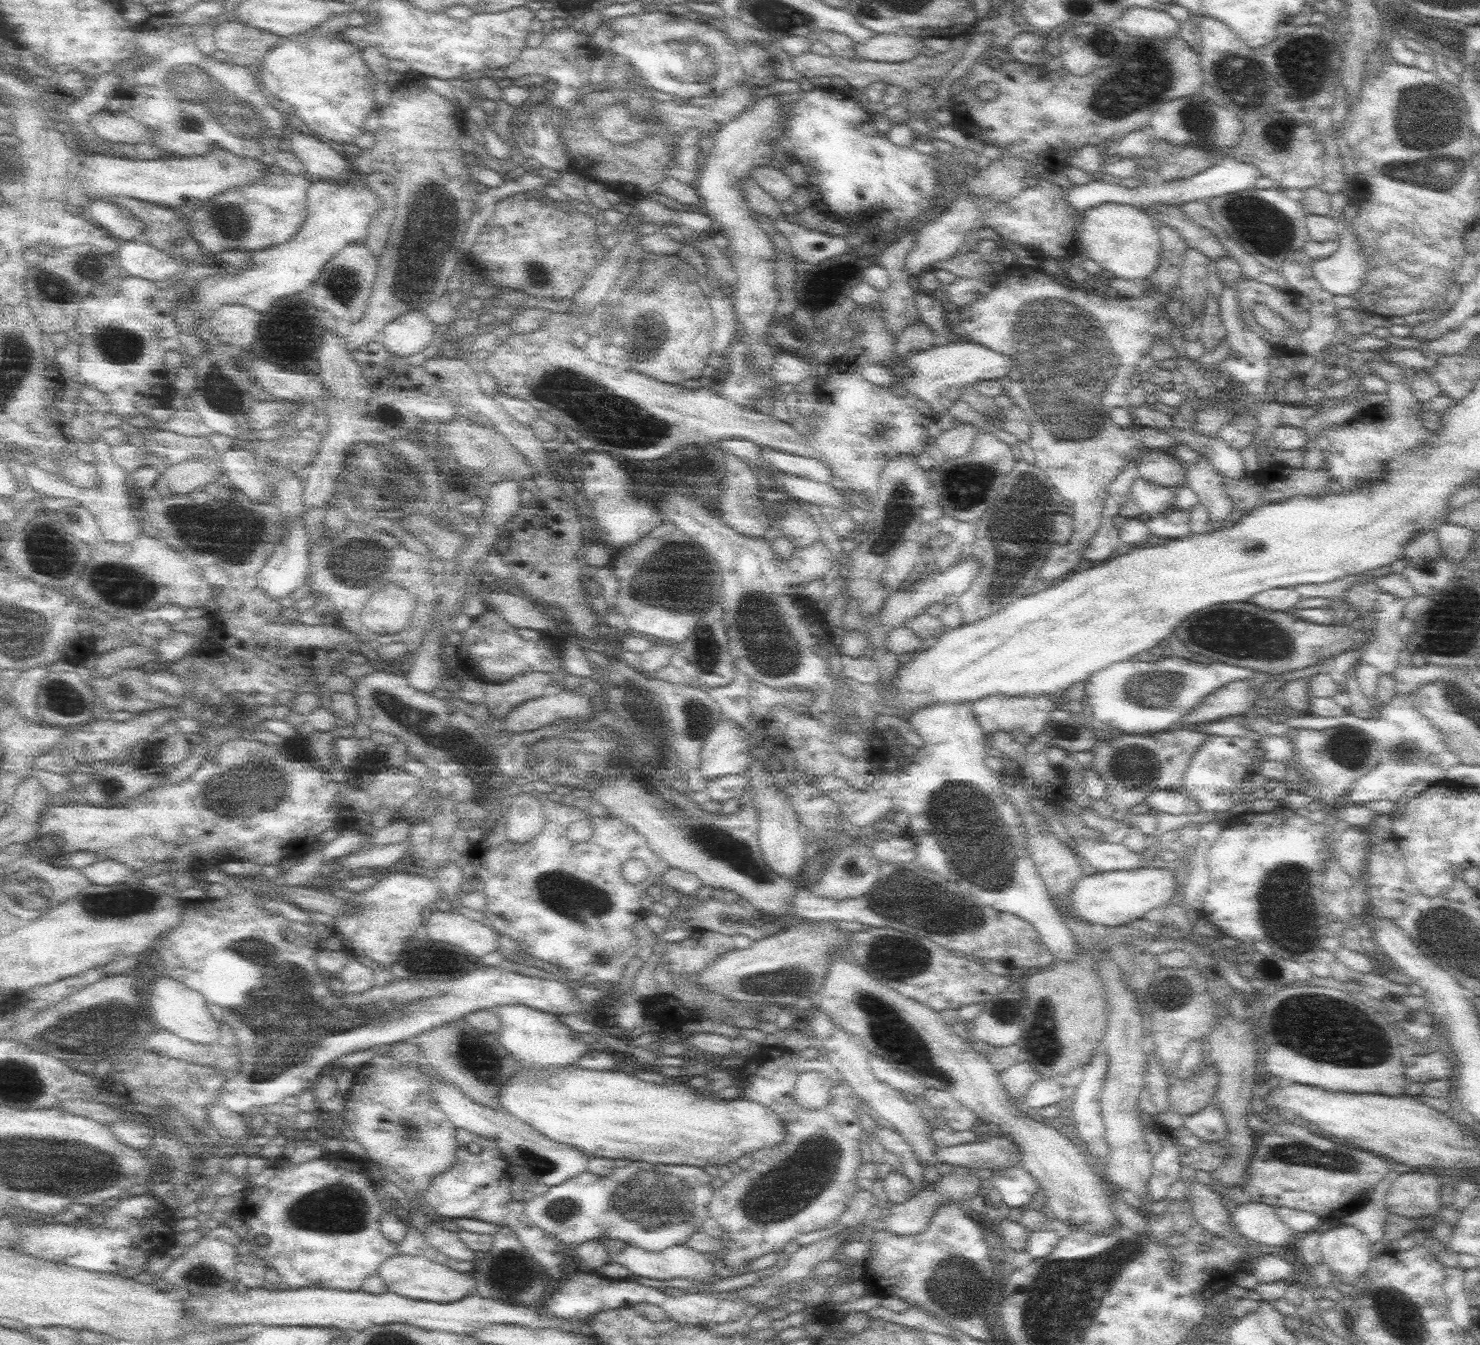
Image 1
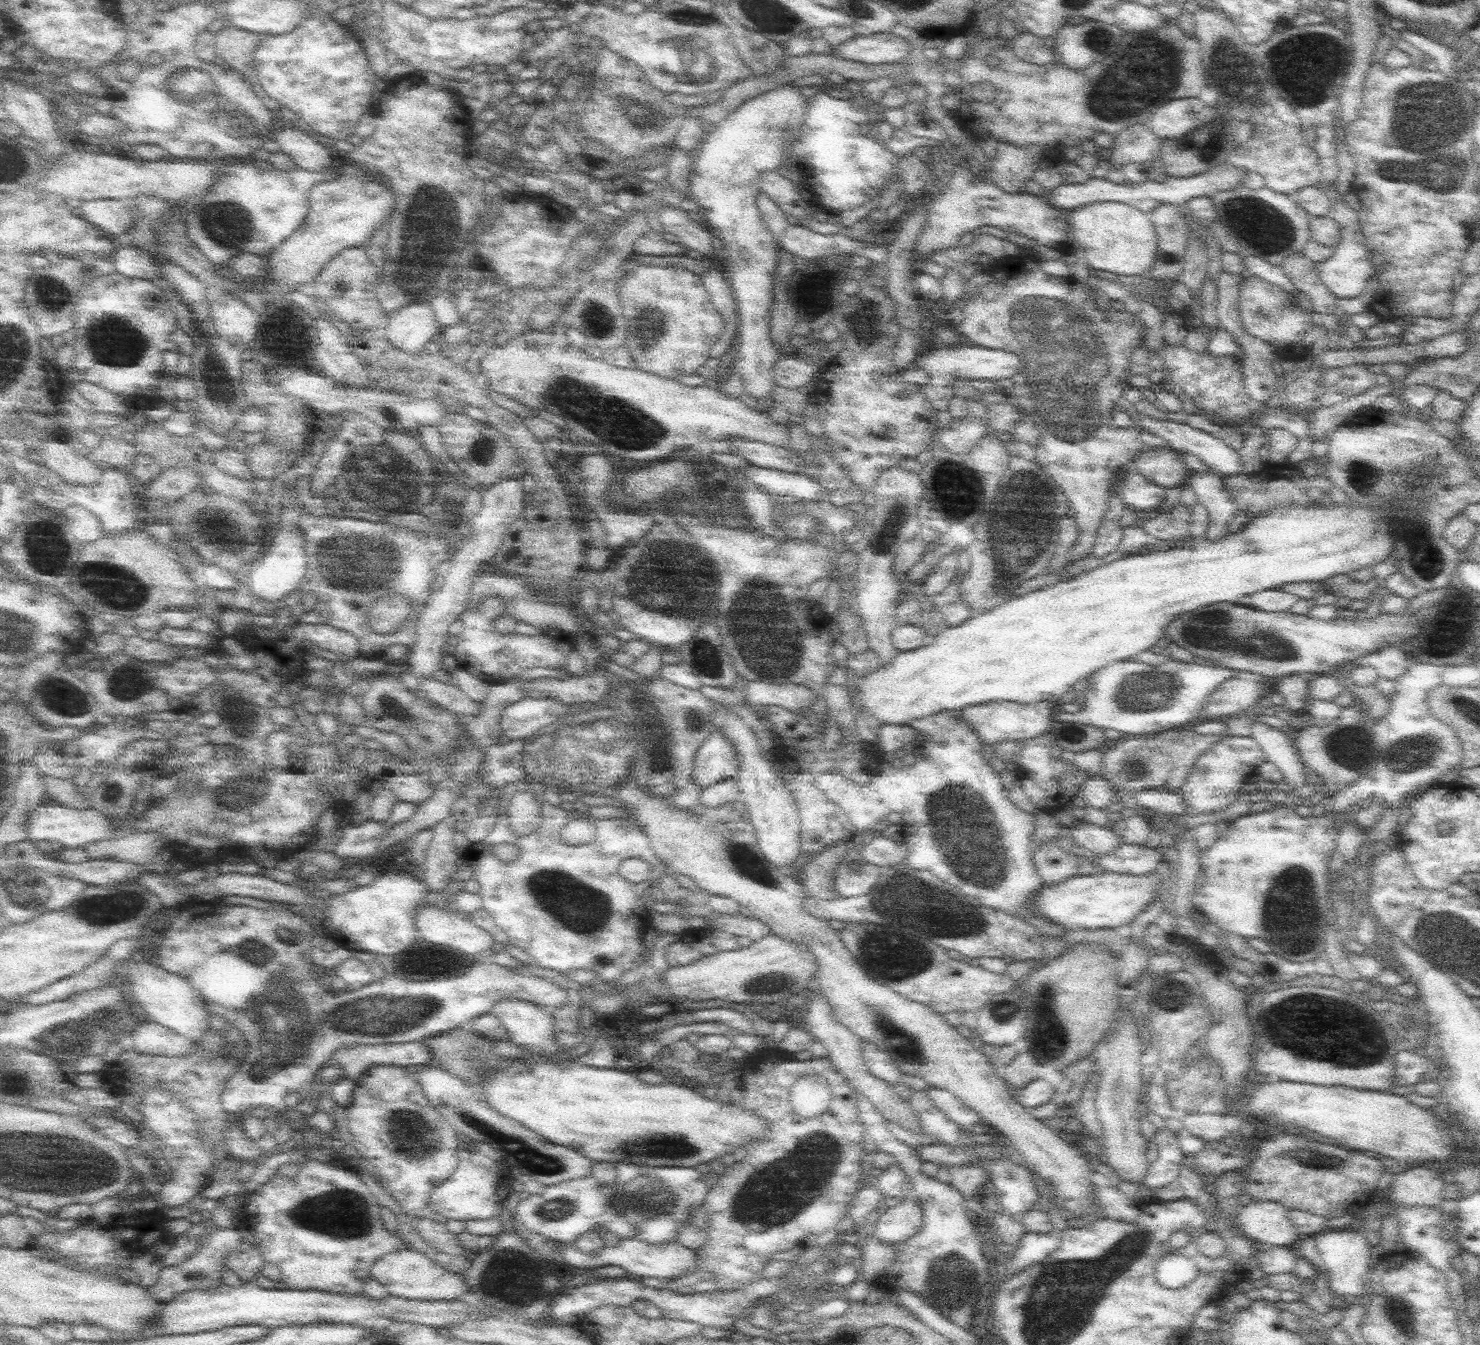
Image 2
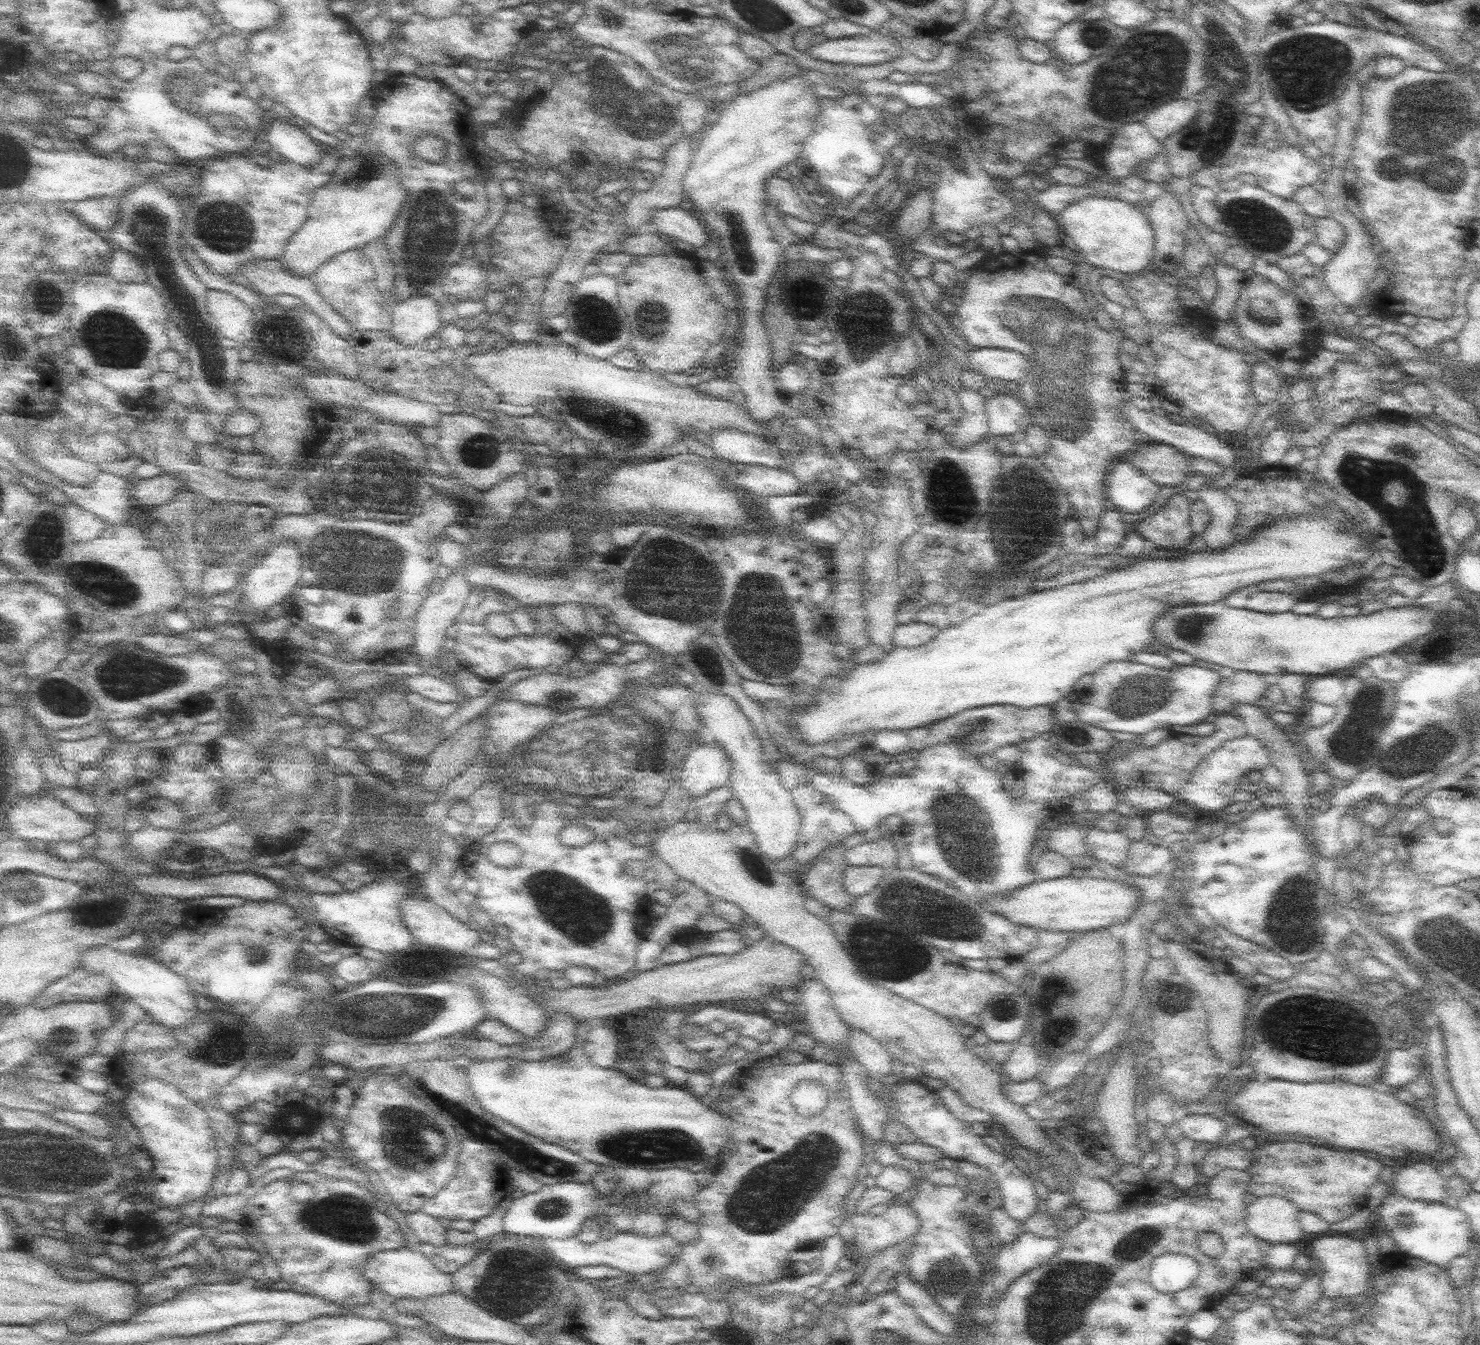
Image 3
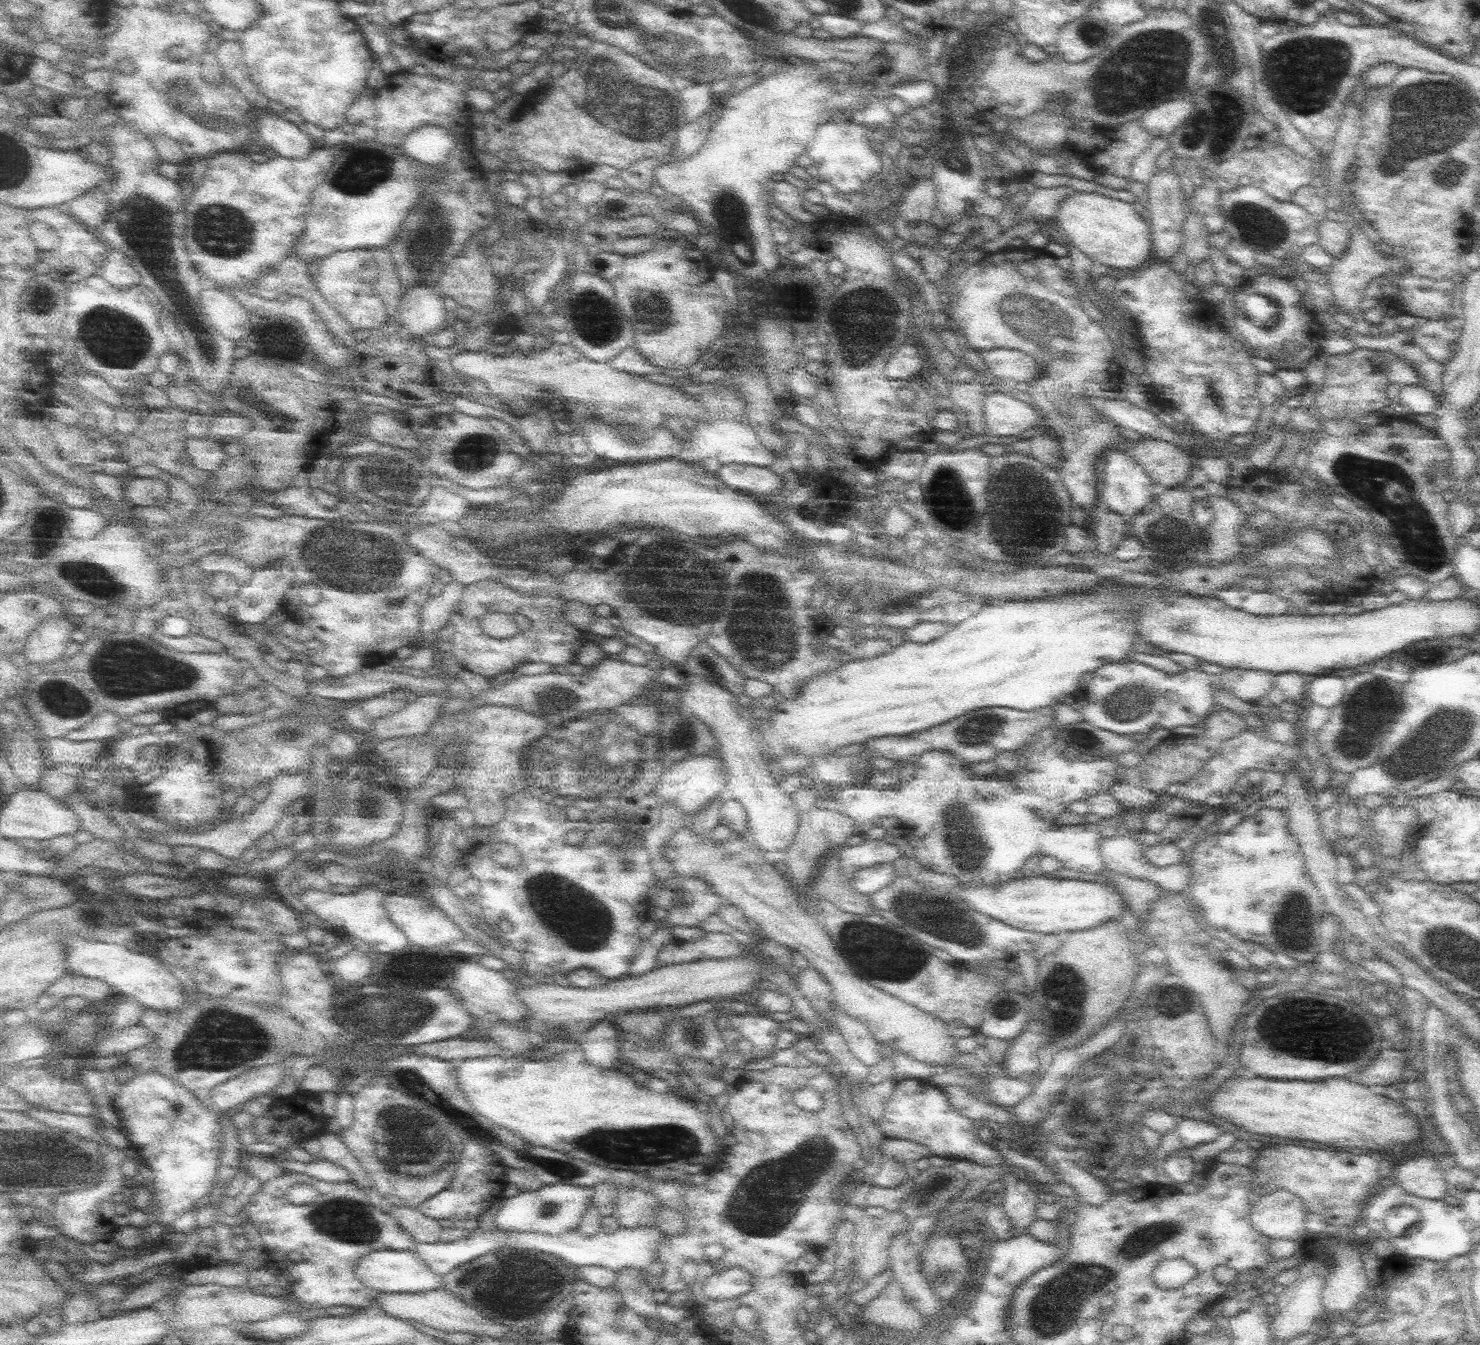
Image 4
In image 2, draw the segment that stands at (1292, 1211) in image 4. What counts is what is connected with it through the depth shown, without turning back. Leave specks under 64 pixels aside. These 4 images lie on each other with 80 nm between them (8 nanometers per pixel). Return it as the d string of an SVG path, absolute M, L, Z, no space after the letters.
M1252 1200L1242 1207L1236 1222L1254 1241L1262 1242L1267 1247L1286 1246L1302 1236L1290 1218L1290 1211L1281 1202Z

